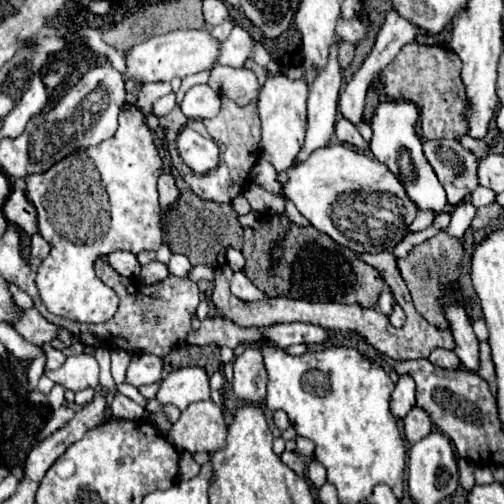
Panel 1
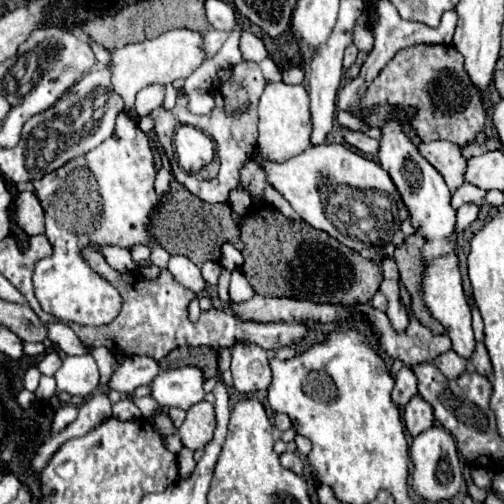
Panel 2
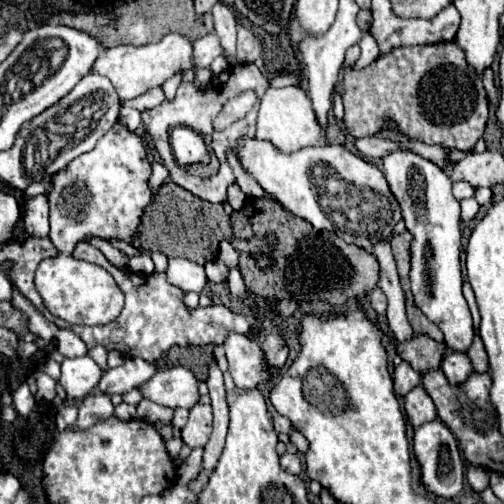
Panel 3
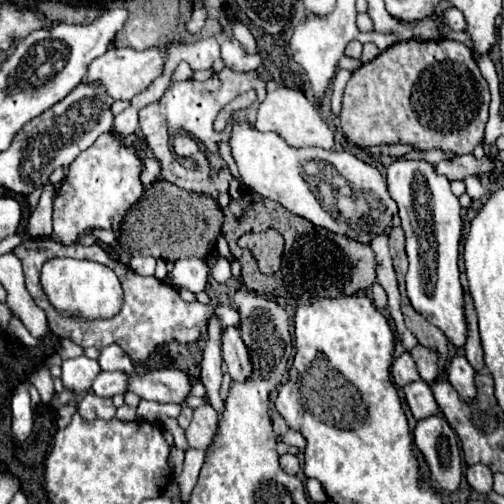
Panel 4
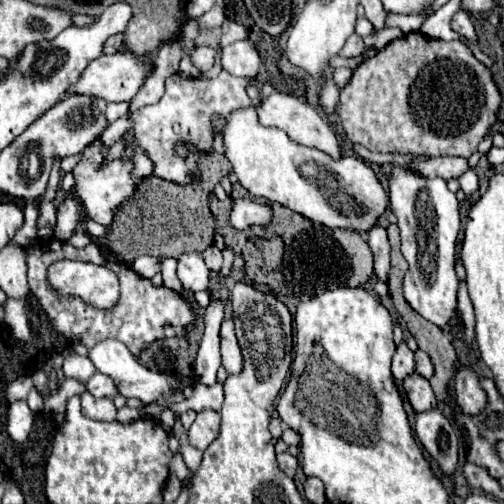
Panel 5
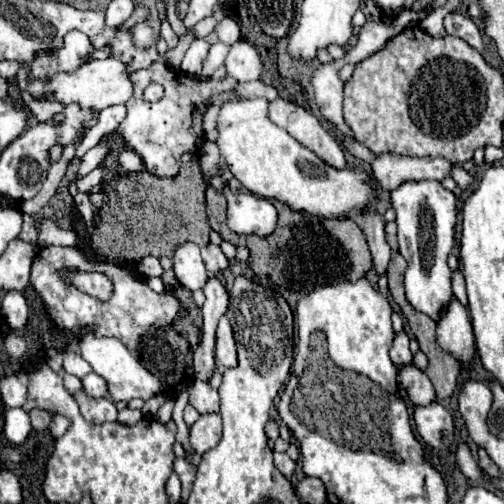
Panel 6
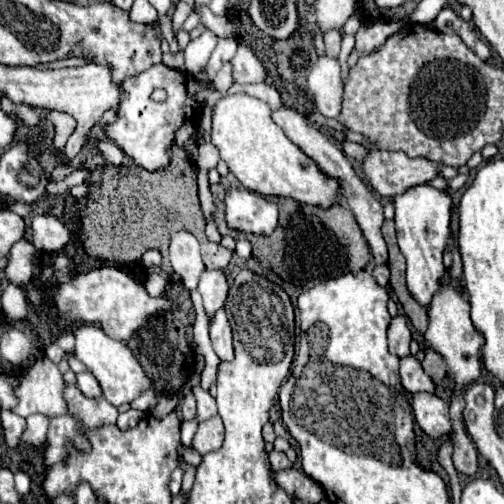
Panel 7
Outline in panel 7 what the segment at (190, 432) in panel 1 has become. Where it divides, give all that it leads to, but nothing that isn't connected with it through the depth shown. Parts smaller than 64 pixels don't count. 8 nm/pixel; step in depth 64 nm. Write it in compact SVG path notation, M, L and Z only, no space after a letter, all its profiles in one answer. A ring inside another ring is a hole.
M212 416L210 420L204 420L198 426L198 432L194 434L192 448L198 450L200 454L208 454L212 450L218 450L224 442L224 426L220 416Z

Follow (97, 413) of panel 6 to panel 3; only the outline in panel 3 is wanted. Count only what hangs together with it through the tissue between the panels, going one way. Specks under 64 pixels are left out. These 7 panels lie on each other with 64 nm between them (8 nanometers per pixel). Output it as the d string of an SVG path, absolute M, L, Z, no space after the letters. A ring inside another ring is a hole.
M94 390L82 400L78 410L80 410L80 414L76 420L76 428L86 430L86 428L94 426L96 422L110 418L114 414L114 404L110 402L110 396Z

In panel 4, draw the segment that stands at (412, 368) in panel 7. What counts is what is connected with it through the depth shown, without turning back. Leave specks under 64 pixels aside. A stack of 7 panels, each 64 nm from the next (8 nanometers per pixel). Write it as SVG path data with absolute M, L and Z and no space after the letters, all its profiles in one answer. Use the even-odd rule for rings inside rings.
M428 382L406 384L404 392L406 392L406 400L408 400L410 410L412 410L412 414L414 414L416 420L422 420L426 416L432 416L432 414L438 414L440 412Z

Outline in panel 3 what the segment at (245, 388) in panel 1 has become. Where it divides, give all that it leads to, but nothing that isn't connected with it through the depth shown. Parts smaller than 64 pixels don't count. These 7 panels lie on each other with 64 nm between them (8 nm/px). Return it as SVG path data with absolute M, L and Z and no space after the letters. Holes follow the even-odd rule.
M232 332L228 334L224 348L230 366L228 372L232 374L236 388L256 388L270 378L260 346L248 336Z

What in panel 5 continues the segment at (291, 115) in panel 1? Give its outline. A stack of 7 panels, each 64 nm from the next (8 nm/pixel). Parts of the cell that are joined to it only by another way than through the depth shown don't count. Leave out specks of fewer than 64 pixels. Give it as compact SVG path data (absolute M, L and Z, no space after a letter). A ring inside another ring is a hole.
M274 92L262 104L262 108L258 112L258 118L260 118L260 124L264 124L264 126L282 128L294 142L298 142L302 146L314 146L314 148L326 152L328 156L332 156L334 160L340 160L340 156L342 156L338 140L336 140L332 128L318 116L318 112L304 98L296 98L296 96L290 96L290 94Z

